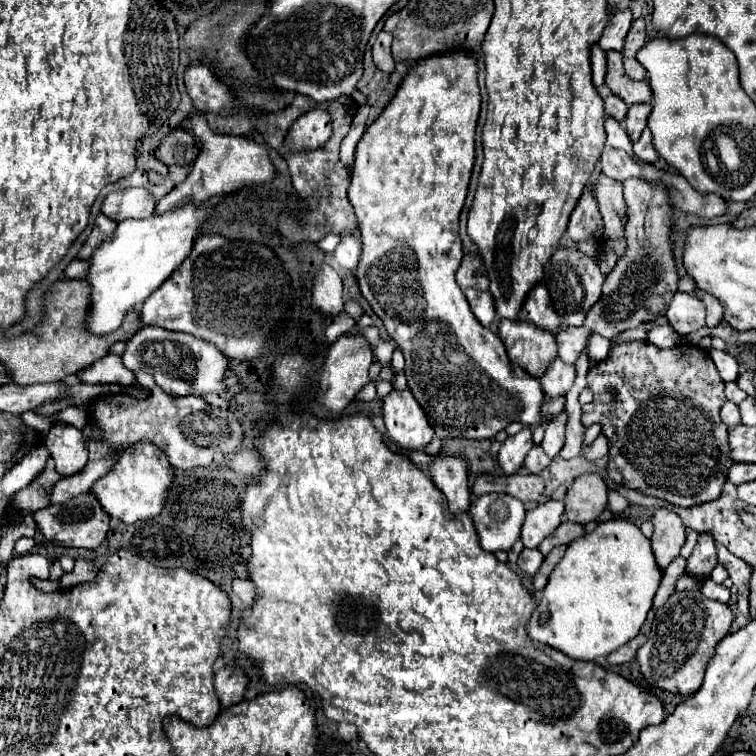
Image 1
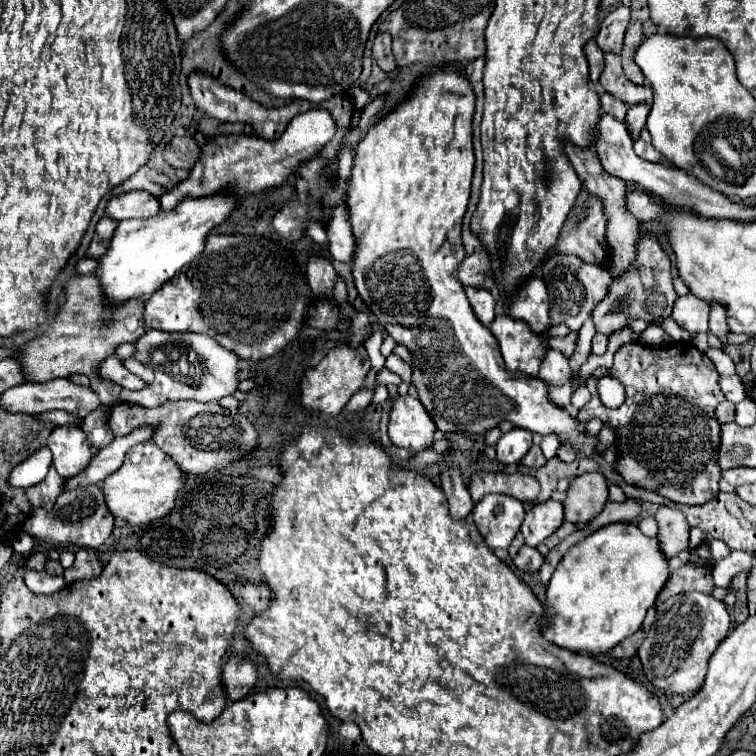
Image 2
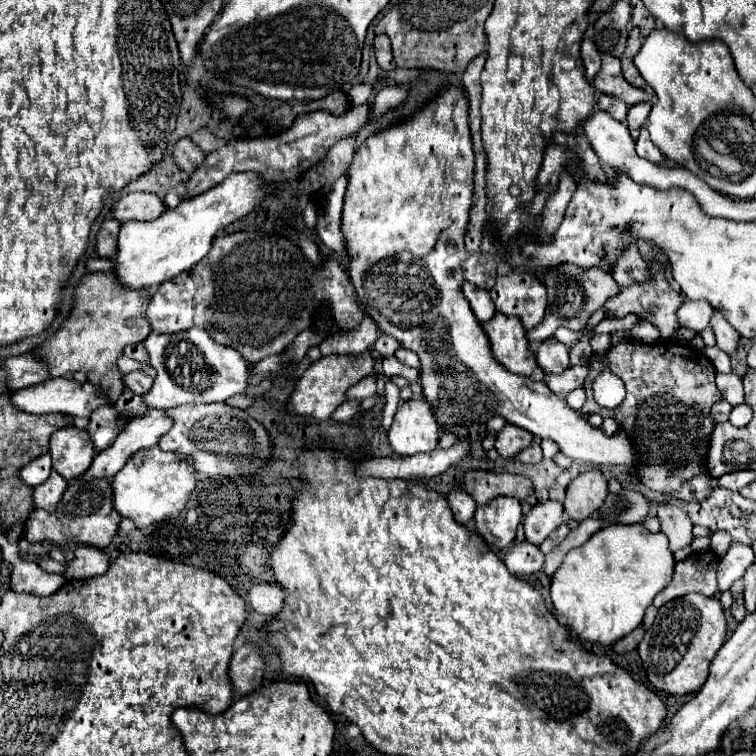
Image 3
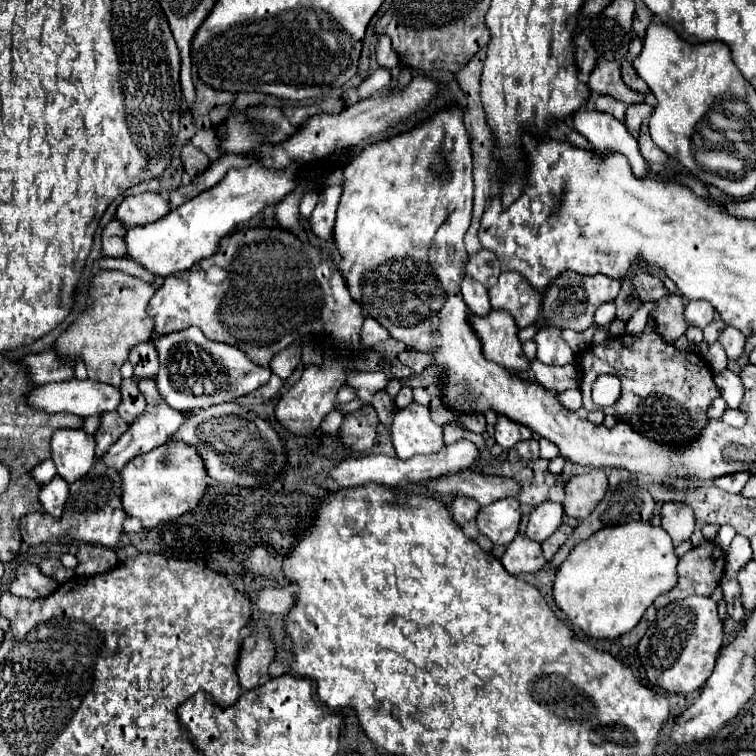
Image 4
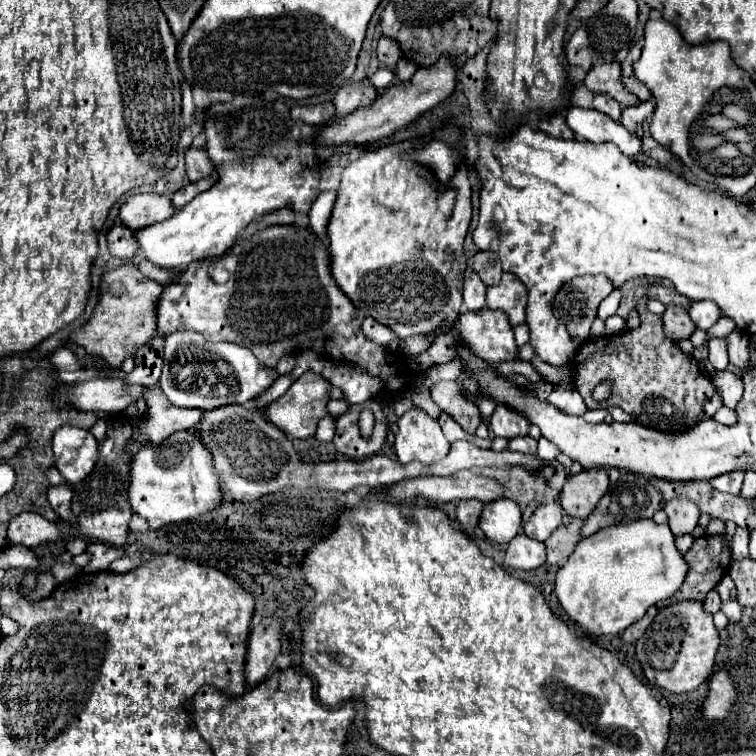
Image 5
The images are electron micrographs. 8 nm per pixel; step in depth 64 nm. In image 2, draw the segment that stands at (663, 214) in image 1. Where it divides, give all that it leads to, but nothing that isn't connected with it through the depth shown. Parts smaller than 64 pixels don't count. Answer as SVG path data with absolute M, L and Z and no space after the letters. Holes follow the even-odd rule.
M644 238L638 240L636 260L640 260L640 268L636 268L636 272L628 272L624 280L616 280L608 296L592 312L596 330L606 336L610 336L616 330L622 330L630 318L642 318L646 322L658 324L660 320L672 314L672 304L676 302L678 294L672 286L672 266L668 254L660 248L660 244L654 238ZM570 332L566 338L548 338L550 346L556 348L556 350L560 350L560 352L566 354L566 356L572 356L572 352L574 352L574 348L576 348L576 340L578 340L576 332Z

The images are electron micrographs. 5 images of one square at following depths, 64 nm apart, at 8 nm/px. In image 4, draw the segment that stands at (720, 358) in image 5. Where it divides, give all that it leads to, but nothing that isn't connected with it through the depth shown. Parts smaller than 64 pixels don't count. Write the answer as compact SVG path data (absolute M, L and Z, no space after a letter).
M714 342L714 344L708 348L706 362L710 364L710 368L712 368L714 372L722 372L722 370L728 366L728 358L726 358L726 352L724 352L724 348L722 348L720 342Z

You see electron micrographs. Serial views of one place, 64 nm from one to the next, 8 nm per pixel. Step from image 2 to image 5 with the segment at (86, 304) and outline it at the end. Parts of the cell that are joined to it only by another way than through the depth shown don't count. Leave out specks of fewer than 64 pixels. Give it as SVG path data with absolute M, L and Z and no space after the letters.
M122 264L106 272L102 280L102 298L92 318L70 336L70 342L84 346L90 356L104 356L112 368L118 368L136 350L144 348L156 336L156 306L164 286L138 272L136 264Z

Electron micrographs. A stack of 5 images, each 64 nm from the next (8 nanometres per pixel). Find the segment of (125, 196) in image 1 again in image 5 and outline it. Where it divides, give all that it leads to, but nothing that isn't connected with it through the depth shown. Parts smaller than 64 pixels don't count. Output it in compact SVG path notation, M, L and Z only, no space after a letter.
M134 194L120 206L122 222L132 230L142 230L150 224L172 218L176 208L168 196L160 194Z

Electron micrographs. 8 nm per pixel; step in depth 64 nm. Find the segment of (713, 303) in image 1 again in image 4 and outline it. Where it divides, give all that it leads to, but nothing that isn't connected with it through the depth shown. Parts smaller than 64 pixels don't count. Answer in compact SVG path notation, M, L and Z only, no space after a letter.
M728 326L728 328L720 334L718 342L724 346L724 350L726 350L726 354L728 354L728 360L738 360L738 358L742 356L742 352L744 352L746 336L744 336L740 330Z

